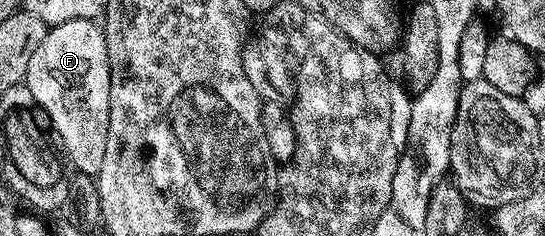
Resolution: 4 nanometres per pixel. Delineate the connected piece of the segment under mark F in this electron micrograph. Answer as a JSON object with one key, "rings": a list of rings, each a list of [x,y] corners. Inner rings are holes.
{"rings":[[[91,19],[50,26],[27,55],[25,83],[61,149],[63,144],[66,160],[71,160],[80,173],[98,174],[103,158],[101,118],[107,108],[108,83],[107,48],[102,28]]]}

